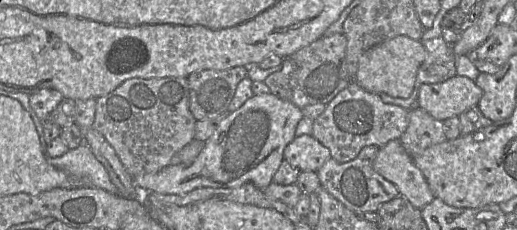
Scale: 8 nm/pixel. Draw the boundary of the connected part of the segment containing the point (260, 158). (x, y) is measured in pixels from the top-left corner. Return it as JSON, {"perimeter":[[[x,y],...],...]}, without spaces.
{"perimeter":[[[272,93],[253,95],[218,125],[205,146],[190,165],[168,165],[156,173],[134,177],[144,193],[187,194],[203,187],[235,188],[252,183],[266,188],[284,160],[285,147],[296,137],[295,130],[303,118],[302,109]]]}

